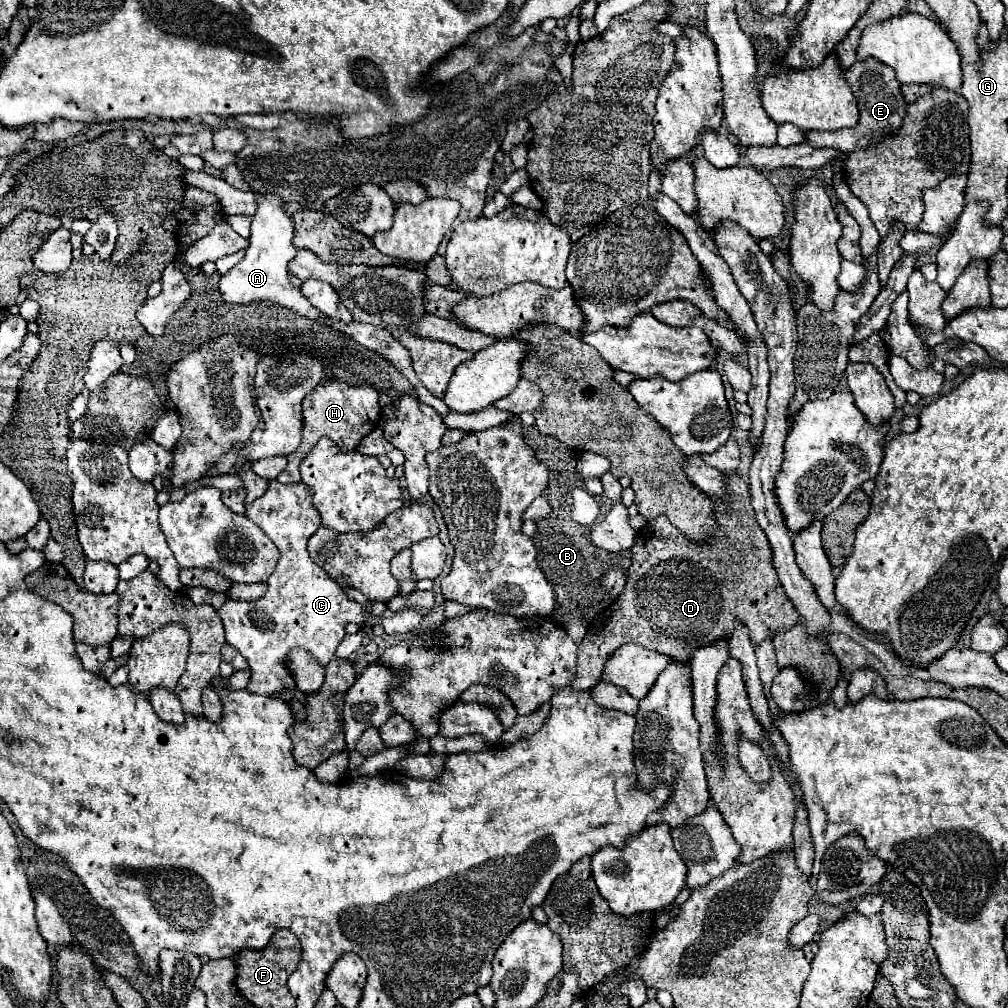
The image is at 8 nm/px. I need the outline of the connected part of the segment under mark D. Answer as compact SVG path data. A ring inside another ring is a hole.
M724 472L722 476L726 480L728 500L708 494L714 504L718 528L702 542L686 538L666 516L658 516L636 534L630 550L632 566L628 568L622 594L590 622L578 646L578 672L572 690L582 692L594 688L608 654L628 642L688 662L696 648L714 642L714 638L728 638L732 634L732 622L744 622L754 644L774 638L778 632L800 622L776 578L776 570L772 570L772 550L768 550L768 538L764 538L754 518L748 484L736 472Z

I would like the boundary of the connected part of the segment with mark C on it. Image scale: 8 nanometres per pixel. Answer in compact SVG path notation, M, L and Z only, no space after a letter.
M272 480L272 488L268 488L262 498L246 506L246 516L256 522L282 552L276 572L268 578L264 598L254 602L226 600L226 604L218 610L226 630L226 642L248 660L252 674L246 690L252 694L274 696L284 688L296 686L284 666L284 658L292 648L312 652L318 662L326 666L334 658L334 652L346 634L344 626L348 622L364 626L364 612L380 616L387 610L385 604L378 602L372 602L372 608L364 610L308 558L306 542L322 526L320 512L314 508L310 498L312 492L304 482L280 484L278 480Z

